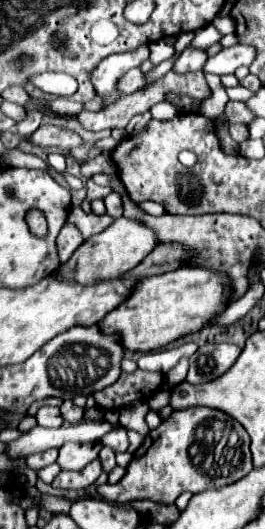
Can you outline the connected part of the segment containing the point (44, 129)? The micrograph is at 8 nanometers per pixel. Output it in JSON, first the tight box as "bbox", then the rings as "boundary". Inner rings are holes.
{"bbox":[32,125,82,149],"boundary":[[[42,125],[32,133],[32,143],[42,147],[60,147],[60,149],[74,149],[82,145],[82,139],[66,129],[66,127],[54,127],[54,125]]]}

